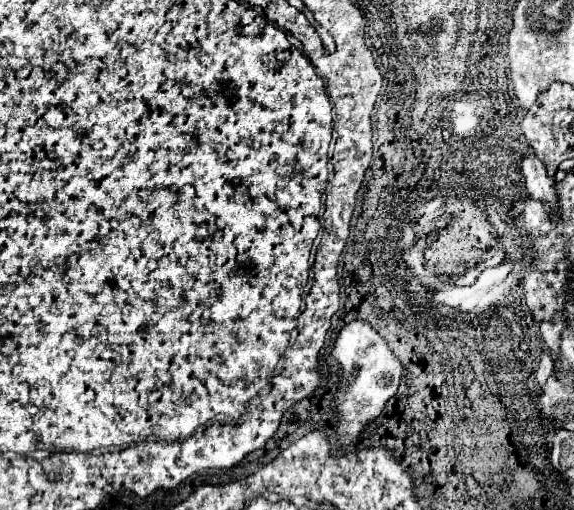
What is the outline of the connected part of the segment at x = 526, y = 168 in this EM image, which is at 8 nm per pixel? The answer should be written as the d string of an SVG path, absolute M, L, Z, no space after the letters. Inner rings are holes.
M525 156L521 162L521 174L525 176L525 186L529 196L535 200L545 200L549 204L557 204L555 178L549 178L545 172L545 164L537 156Z

